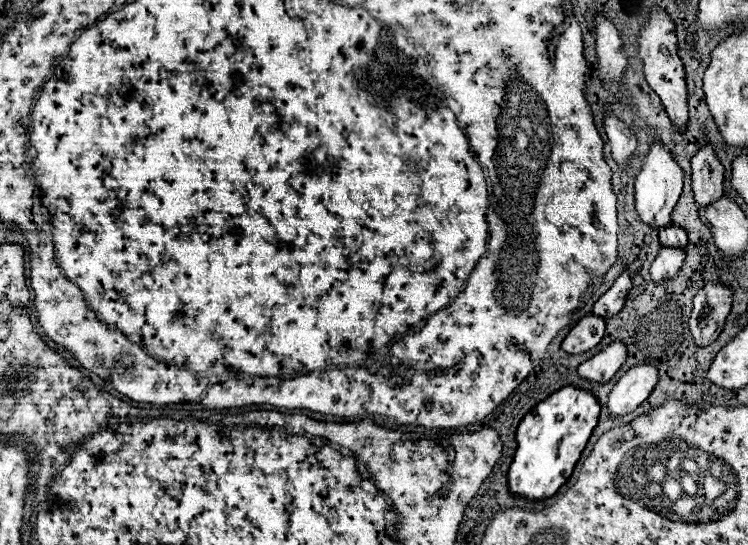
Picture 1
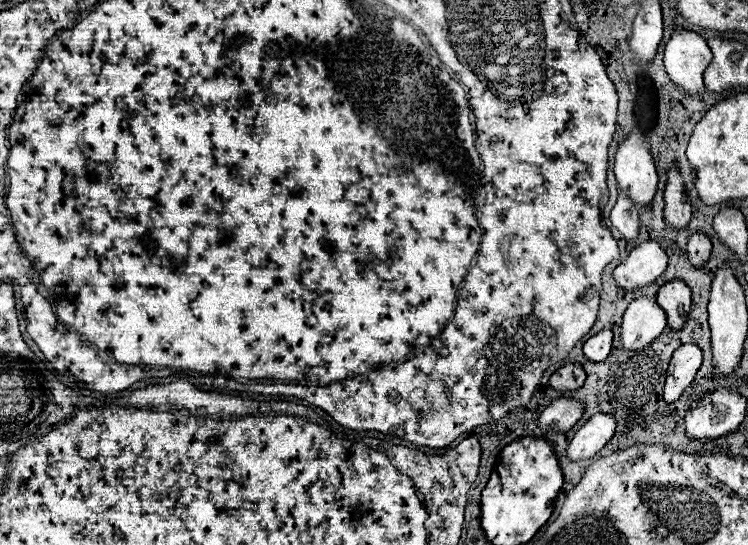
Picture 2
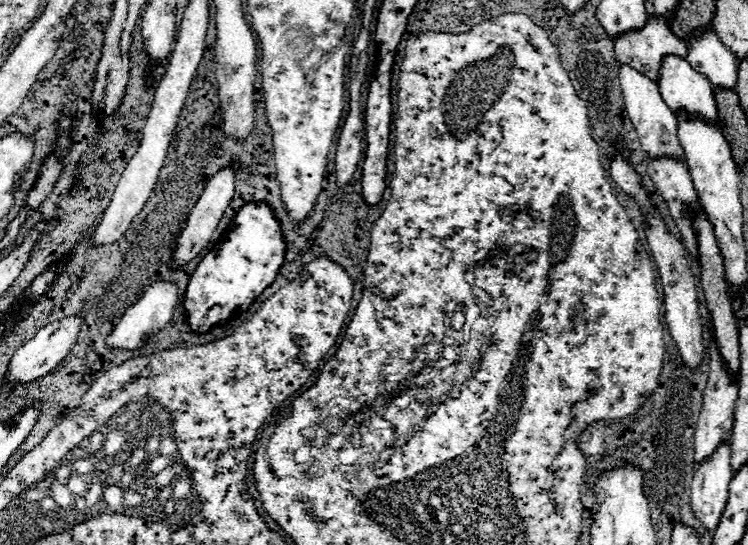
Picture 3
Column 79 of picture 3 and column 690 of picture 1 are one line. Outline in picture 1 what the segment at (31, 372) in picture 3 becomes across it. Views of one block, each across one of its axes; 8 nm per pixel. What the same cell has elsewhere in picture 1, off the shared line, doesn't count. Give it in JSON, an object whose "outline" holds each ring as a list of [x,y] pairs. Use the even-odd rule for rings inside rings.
{"outline":[[[704,284],[704,288],[694,298],[694,310],[688,320],[690,334],[696,346],[712,344],[730,314],[732,290],[722,284]]]}

